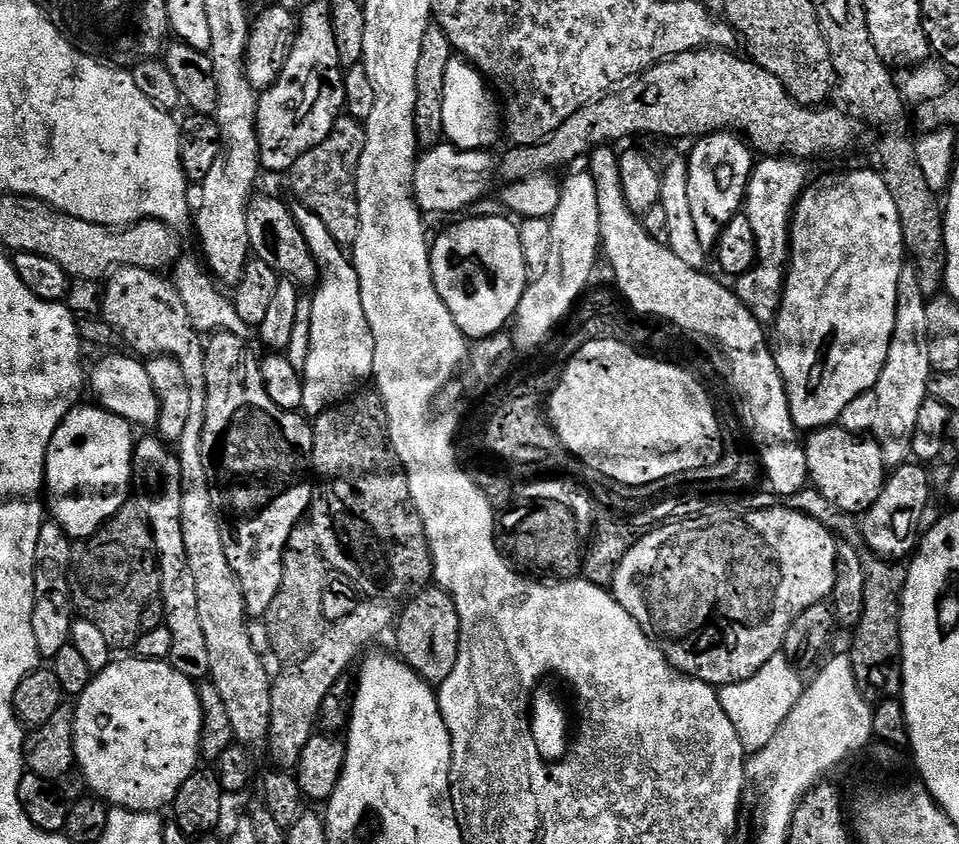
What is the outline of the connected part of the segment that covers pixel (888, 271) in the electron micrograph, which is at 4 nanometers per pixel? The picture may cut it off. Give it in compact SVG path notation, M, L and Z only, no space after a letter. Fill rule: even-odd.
M864 166L857 172L844 172L841 176L828 176L821 184L813 183L805 188L796 203L796 211L792 213L792 234L790 237L790 255L788 257L788 275L784 277L784 293L780 299L780 308L776 312L774 329L774 351L776 365L782 374L782 382L786 386L786 398L790 402L790 414L797 429L815 430L835 425L840 419L842 410L858 398L858 394L871 392L876 387L878 378L886 366L886 358L890 350L890 342L894 334L896 321L896 303L898 302L898 278L906 267L906 249L902 222L898 214L898 206L894 206L894 198L890 190L886 190L886 182L871 167Z

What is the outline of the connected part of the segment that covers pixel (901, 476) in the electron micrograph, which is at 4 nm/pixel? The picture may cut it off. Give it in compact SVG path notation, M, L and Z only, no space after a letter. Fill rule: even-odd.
M905 462L891 469L890 475L885 479L882 494L878 494L874 506L867 508L859 517L860 539L863 547L872 551L869 553L897 562L913 555L918 540L915 535L912 537L912 531L932 496L932 484L928 481L928 472L924 468L927 467L920 462Z

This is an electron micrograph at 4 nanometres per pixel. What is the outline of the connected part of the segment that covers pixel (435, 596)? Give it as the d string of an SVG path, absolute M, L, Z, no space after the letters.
M428 586L417 591L407 604L408 609L404 613L402 611L399 613L398 623L394 628L397 648L395 651L423 680L438 686L443 680L450 678L450 670L454 670L454 662L458 662L460 645L458 610L451 596L439 586Z

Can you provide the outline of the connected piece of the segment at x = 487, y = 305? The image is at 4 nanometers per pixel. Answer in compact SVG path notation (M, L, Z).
M507 215L504 216L480 216L477 220L464 220L446 229L437 240L435 237L430 248L434 286L442 302L446 302L446 310L454 314L458 330L462 330L462 334L472 342L503 333L515 317L522 302L522 294L528 289L528 266L523 257L522 242L519 241L520 230L515 223L512 225L507 220Z

